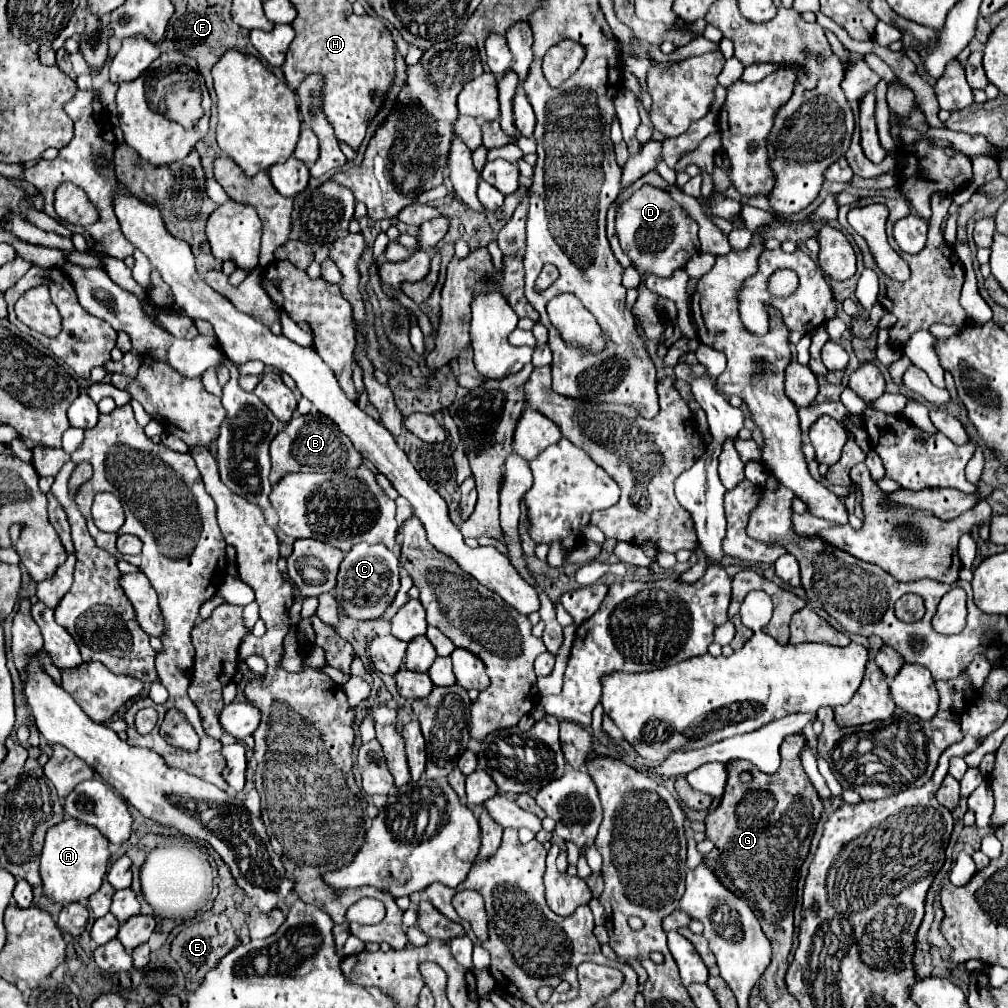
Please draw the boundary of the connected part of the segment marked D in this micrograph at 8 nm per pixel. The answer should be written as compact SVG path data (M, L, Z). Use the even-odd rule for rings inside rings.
M645 185L619 205L617 211L617 235L623 251L635 263L639 273L653 271L661 277L671 277L673 271L683 269L691 255L699 253L699 225L677 205L665 191Z

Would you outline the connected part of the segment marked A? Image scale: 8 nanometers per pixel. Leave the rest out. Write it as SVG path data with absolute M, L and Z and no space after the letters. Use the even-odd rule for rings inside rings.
M65 819L47 831L45 847L41 853L43 891L51 901L69 903L61 909L57 923L61 929L71 933L73 937L77 937L85 931L85 925L75 925L75 919L81 917L81 919L85 919L85 923L89 919L87 907L83 907L81 903L73 903L73 901L85 901L101 887L103 877L107 873L107 861L111 857L107 845L109 845L109 841L101 835L99 829L85 825L77 819Z

